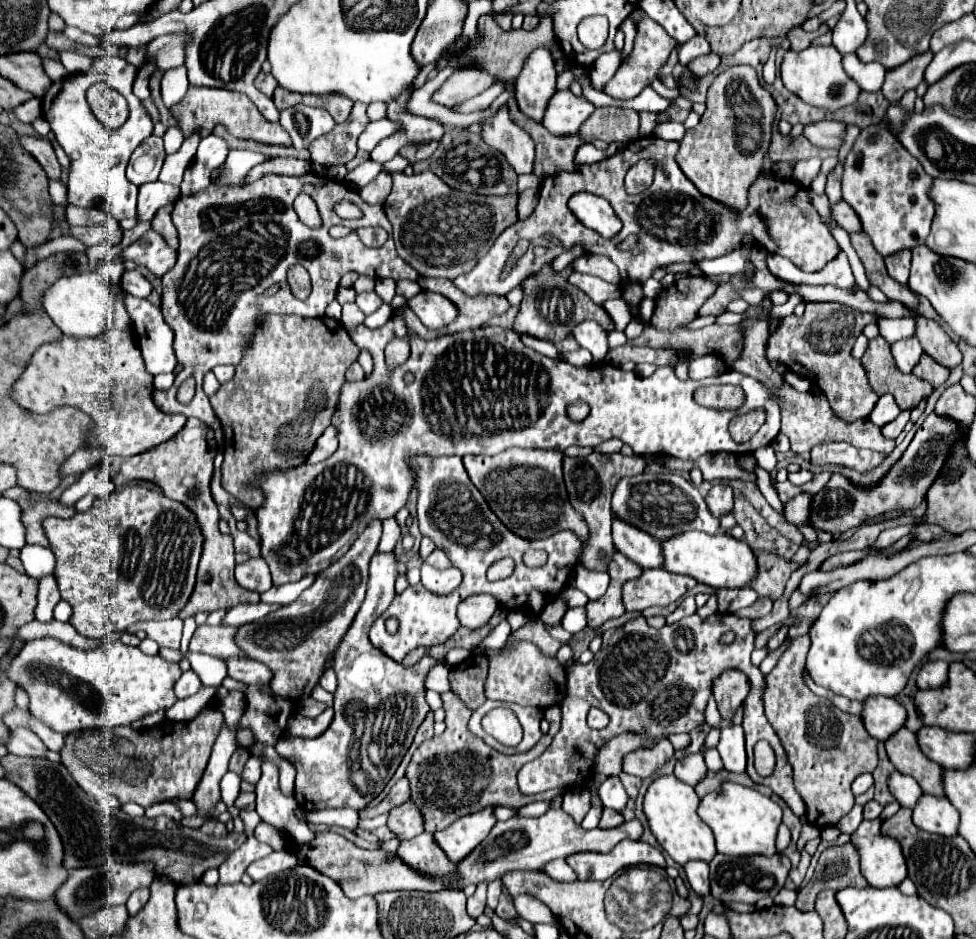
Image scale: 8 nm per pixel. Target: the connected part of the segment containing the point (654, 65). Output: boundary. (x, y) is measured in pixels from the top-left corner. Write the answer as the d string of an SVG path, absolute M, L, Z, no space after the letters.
M648 15L642 17L642 21L638 23L638 33L634 39L634 49L632 53L626 57L626 61L618 67L614 79L604 87L604 93L614 97L614 99L634 99L636 95L642 93L642 89L646 85L652 83L652 79L658 77L660 69L664 67L668 55L672 53L672 49L676 47L676 39L672 39L656 21L648 19Z

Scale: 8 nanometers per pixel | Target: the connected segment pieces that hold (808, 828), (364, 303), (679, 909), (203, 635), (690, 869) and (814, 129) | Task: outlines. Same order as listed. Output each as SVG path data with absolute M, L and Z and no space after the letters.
M806 823L802 826L800 838L797 841L797 849L799 852L801 852L805 844L809 839L815 839L817 837L820 837L821 830L817 827L814 827L814 825L810 825L810 823Z
M370 291L370 293L360 293L358 297L356 297L356 305L368 315L368 313L372 313L372 311L376 311L380 305L382 305L382 299L380 299L380 295L376 293L376 291Z
M668 878L668 882L670 883L670 886L672 888L672 908L668 914L669 917L675 916L675 917L682 917L688 909L690 909L690 901L688 899L682 899L682 897L678 897L678 894L675 889L675 883L674 880L671 878Z
M200 625L192 639L190 639L190 651L206 653L218 659L230 659L230 657L246 657L246 653L236 645L236 627L208 627Z
M692 861L684 865L686 869L686 879L690 883L690 887L700 895L706 897L710 895L710 883L708 883L708 863L700 863L700 861Z
M818 121L804 127L804 135L810 139L816 147L828 147L828 149L840 149L846 135L846 123L842 121Z

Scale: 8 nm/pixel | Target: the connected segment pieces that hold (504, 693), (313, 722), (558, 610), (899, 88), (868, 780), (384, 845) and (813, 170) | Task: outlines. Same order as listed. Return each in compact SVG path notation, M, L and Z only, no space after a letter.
M518 643L510 649L500 651L482 651L492 659L490 673L484 685L488 699L512 701L520 705L534 705L534 707L552 707L552 703L562 703L566 691L566 675L564 667L556 659L548 659L540 655L540 651L532 643Z
M330 707L314 719L308 719L308 717L302 717L300 713L296 713L288 721L288 733L300 735L300 737L318 737L330 723L332 723L332 709Z
M554 599L552 605L548 605L542 613L540 613L540 619L548 625L548 627L554 627L554 625L560 625L564 613L568 611L568 603L562 601L562 599Z
M926 51L924 55L912 59L908 65L898 67L896 71L886 71L886 79L882 85L882 93L890 103L898 103L900 97L908 89L916 89L924 79L924 69L932 61L932 53Z
M864 773L864 775L856 777L856 781L852 783L852 793L854 793L854 795L862 795L862 793L866 793L872 785L874 785L872 775L870 775L870 773Z
M390 839L390 841L382 841L378 849L382 849L386 853L386 861L394 861L396 859L396 851L398 851L398 845L400 845L400 839Z
M810 159L809 161L799 161L793 169L796 183L808 187L812 183L812 179L820 173L821 160Z

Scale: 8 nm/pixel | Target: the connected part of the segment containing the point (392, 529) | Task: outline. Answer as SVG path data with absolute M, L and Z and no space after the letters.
M396 517L384 519L384 533L382 533L382 539L380 539L380 545L378 545L378 553L394 551L394 545L400 539L400 535L402 535L402 529L400 529Z

